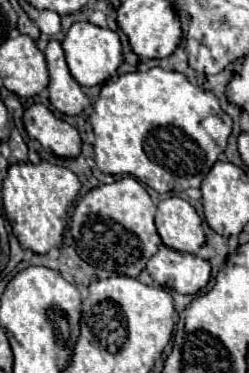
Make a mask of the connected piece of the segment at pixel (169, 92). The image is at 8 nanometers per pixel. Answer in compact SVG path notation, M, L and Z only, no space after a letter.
M160 67L144 73L126 73L104 83L90 115L94 127L94 159L102 173L108 175L132 175L158 193L186 191L188 187L200 187L206 173L218 161L226 149L228 135L232 131L232 119L222 111L218 97L212 91L204 91L192 85L184 73L164 71Z

